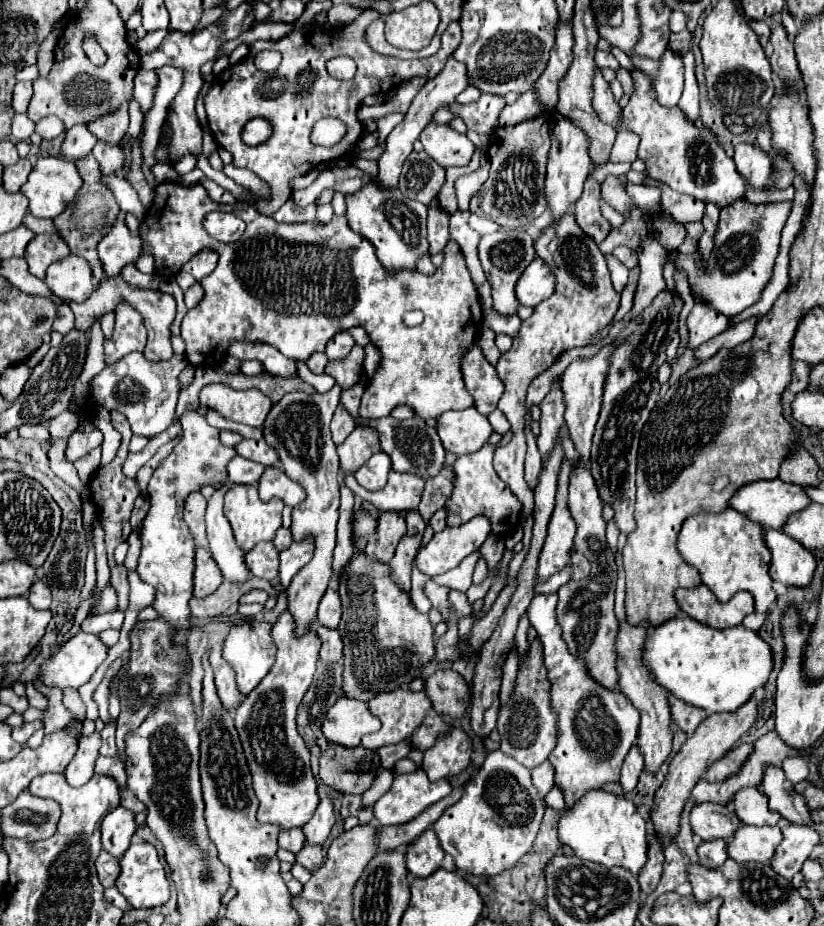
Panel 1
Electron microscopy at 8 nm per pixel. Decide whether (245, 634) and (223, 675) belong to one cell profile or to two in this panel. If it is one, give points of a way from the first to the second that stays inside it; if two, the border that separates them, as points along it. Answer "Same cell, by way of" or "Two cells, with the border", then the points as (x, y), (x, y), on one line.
Two cells, with the border (223, 642), (222, 657), (230, 664), (230, 667), (235, 671), (235, 678), (238, 684), (238, 689), (241, 689), (241, 692), (245, 696)

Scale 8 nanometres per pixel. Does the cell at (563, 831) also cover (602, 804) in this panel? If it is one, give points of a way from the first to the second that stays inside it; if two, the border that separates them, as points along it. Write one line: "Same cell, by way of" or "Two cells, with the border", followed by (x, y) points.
Same cell, by way of (579, 817)

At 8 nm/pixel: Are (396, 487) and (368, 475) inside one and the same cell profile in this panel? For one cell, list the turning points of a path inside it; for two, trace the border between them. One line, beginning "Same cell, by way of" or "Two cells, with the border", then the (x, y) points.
Two cells, with the border (354, 473), (356, 481), (362, 487), (365, 487), (370, 491), (377, 491), (383, 489), (386, 486), (388, 475), (390, 474), (390, 471), (393, 470)

